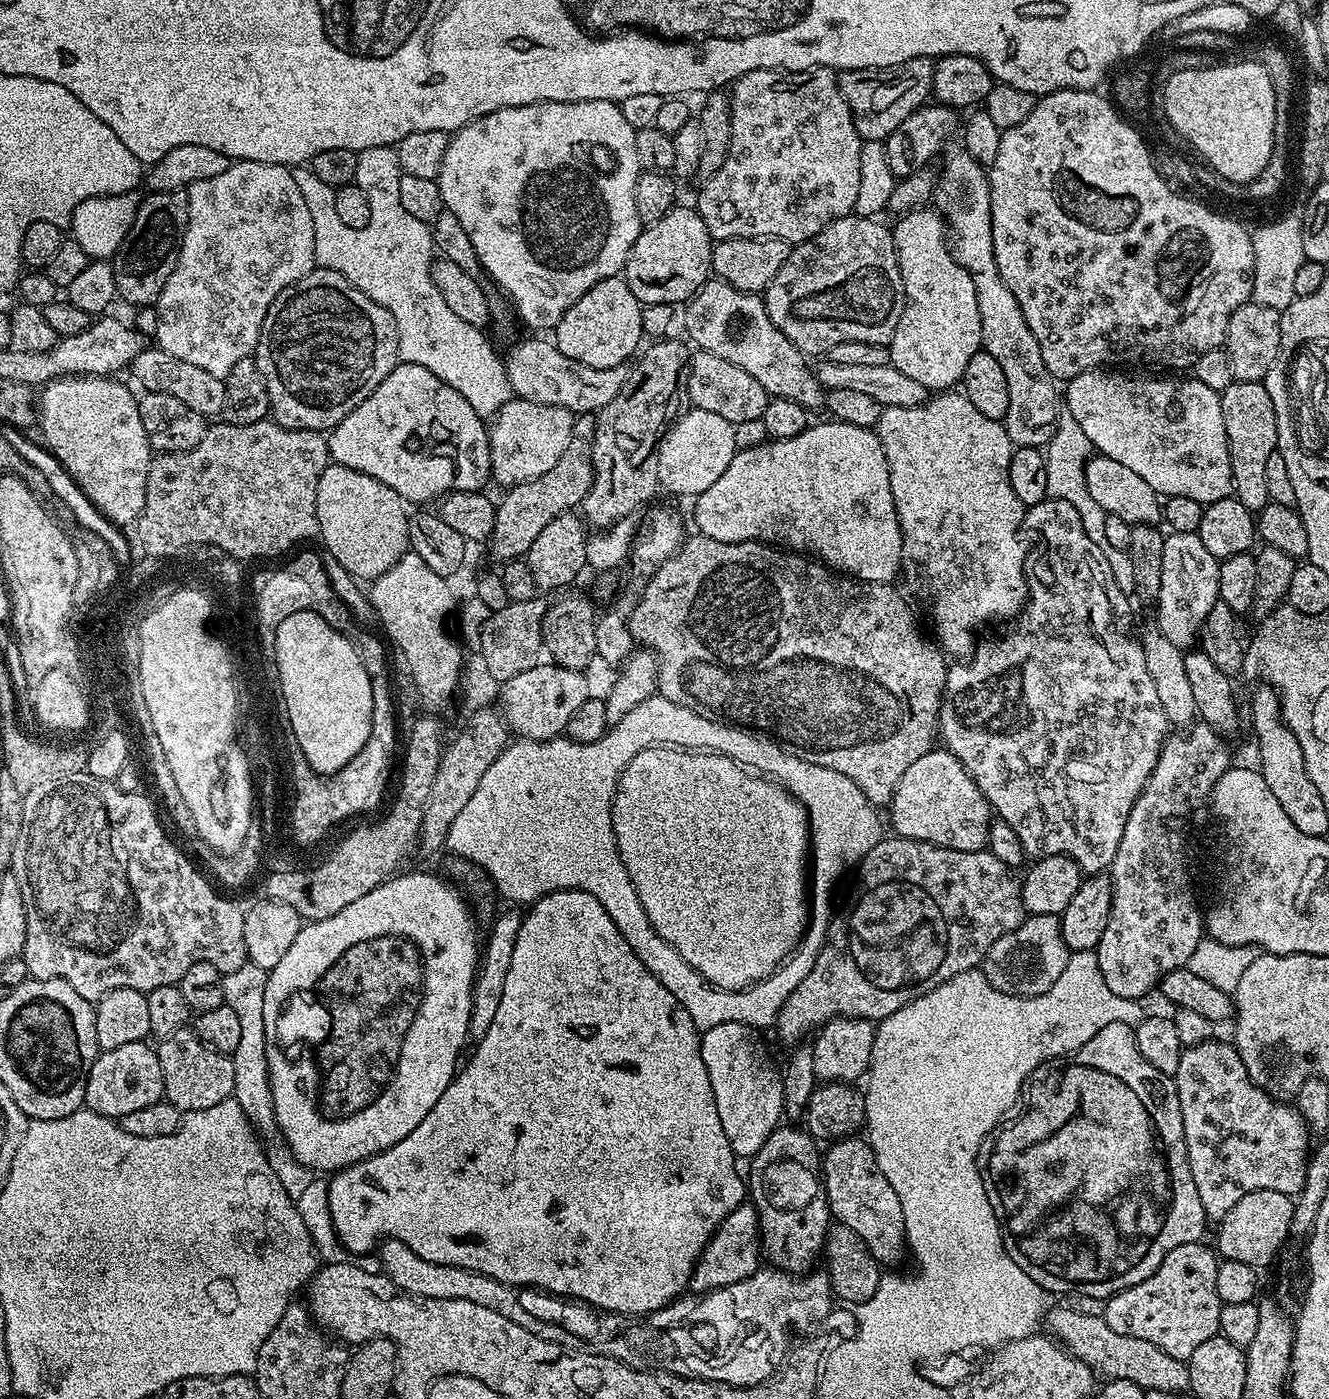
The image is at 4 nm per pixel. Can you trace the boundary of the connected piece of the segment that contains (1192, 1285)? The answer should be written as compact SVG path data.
M1204 1242L1174 1246L1162 1266L1142 1282L1107 1297L1104 1321L1117 1334L1130 1334L1166 1350L1170 1358L1187 1361L1202 1342L1210 1342L1220 1331L1218 1256Z

